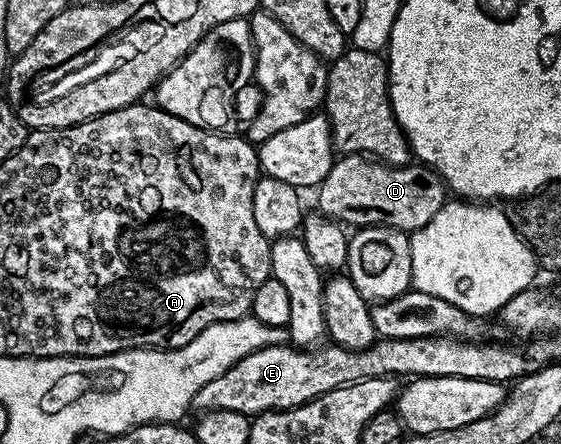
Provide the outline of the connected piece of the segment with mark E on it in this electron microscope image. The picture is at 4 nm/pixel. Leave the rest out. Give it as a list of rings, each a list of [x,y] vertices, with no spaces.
[[[378,338],[366,350],[349,350],[343,346],[335,344],[326,344],[321,348],[299,348],[293,344],[284,346],[265,346],[256,352],[252,352],[248,356],[244,356],[236,364],[232,364],[232,368],[225,370],[220,376],[216,376],[216,380],[208,380],[208,384],[204,384],[204,388],[200,388],[200,392],[196,392],[192,406],[198,412],[207,410],[227,410],[228,412],[240,412],[247,416],[257,416],[268,412],[269,410],[287,410],[288,408],[296,408],[300,404],[304,404],[308,400],[312,400],[316,396],[320,396],[324,392],[332,392],[341,386],[347,386],[350,382],[363,382],[365,378],[388,378],[391,376],[403,376],[402,374],[410,374],[411,379],[415,378],[467,378],[468,380],[484,380],[485,382],[500,382],[503,384],[513,383],[522,377],[531,369],[532,363],[525,358],[518,350],[513,350],[510,346],[481,346],[483,343],[478,340],[463,340],[461,338],[413,338],[412,340],[396,340],[395,338]]]

